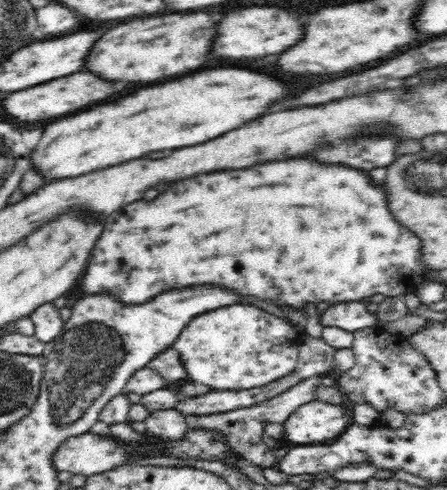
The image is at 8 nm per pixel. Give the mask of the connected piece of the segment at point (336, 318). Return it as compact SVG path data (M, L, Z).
M361 301L330 305L324 312L317 314L317 317L324 327L342 328L350 332L379 325L376 314L370 314Z

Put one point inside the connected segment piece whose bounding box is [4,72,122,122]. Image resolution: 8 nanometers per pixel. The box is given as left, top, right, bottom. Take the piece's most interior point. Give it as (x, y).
(63, 96)

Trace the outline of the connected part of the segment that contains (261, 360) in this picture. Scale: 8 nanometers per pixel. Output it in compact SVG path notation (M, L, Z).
M240 303L200 314L200 318L194 318L179 334L173 347L180 353L190 381L206 384L215 390L248 390L280 380L294 370L299 355L296 348L303 342L302 334L281 317L255 305Z

